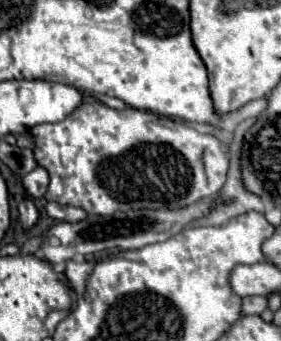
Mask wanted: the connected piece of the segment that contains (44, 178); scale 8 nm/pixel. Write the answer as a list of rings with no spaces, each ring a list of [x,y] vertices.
[[[37,166],[33,172],[23,176],[23,186],[25,186],[27,194],[31,194],[31,198],[41,198],[47,192],[47,186],[49,186],[47,170]]]

